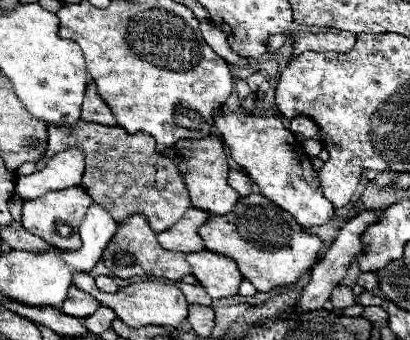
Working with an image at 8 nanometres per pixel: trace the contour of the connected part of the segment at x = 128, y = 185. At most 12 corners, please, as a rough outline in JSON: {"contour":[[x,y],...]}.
{"contour":[[79,121],[49,127],[45,159],[87,157],[83,189],[117,223],[155,233],[191,207],[149,133]]}

